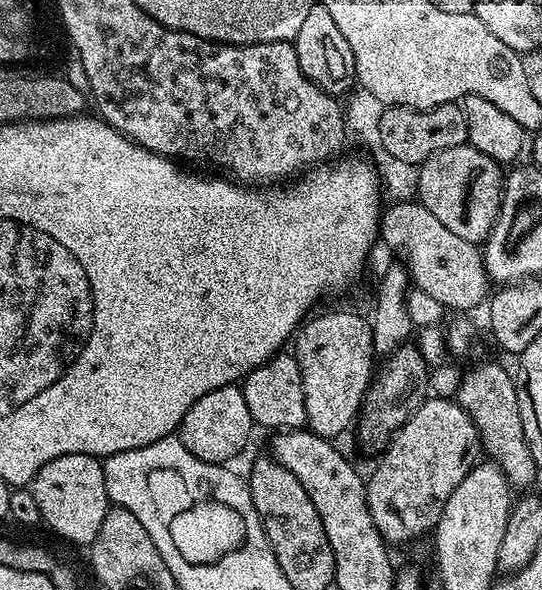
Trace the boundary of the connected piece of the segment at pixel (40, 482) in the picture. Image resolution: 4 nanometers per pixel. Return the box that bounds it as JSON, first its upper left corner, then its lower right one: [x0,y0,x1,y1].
[31,455,110,545]

